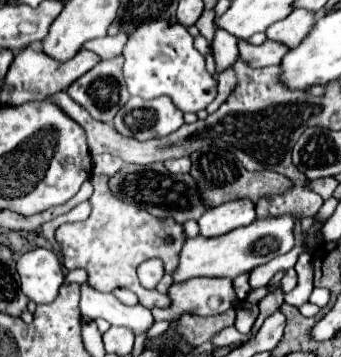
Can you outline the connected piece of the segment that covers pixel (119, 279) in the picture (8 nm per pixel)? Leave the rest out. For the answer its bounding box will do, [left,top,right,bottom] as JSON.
[56,176,186,294]

